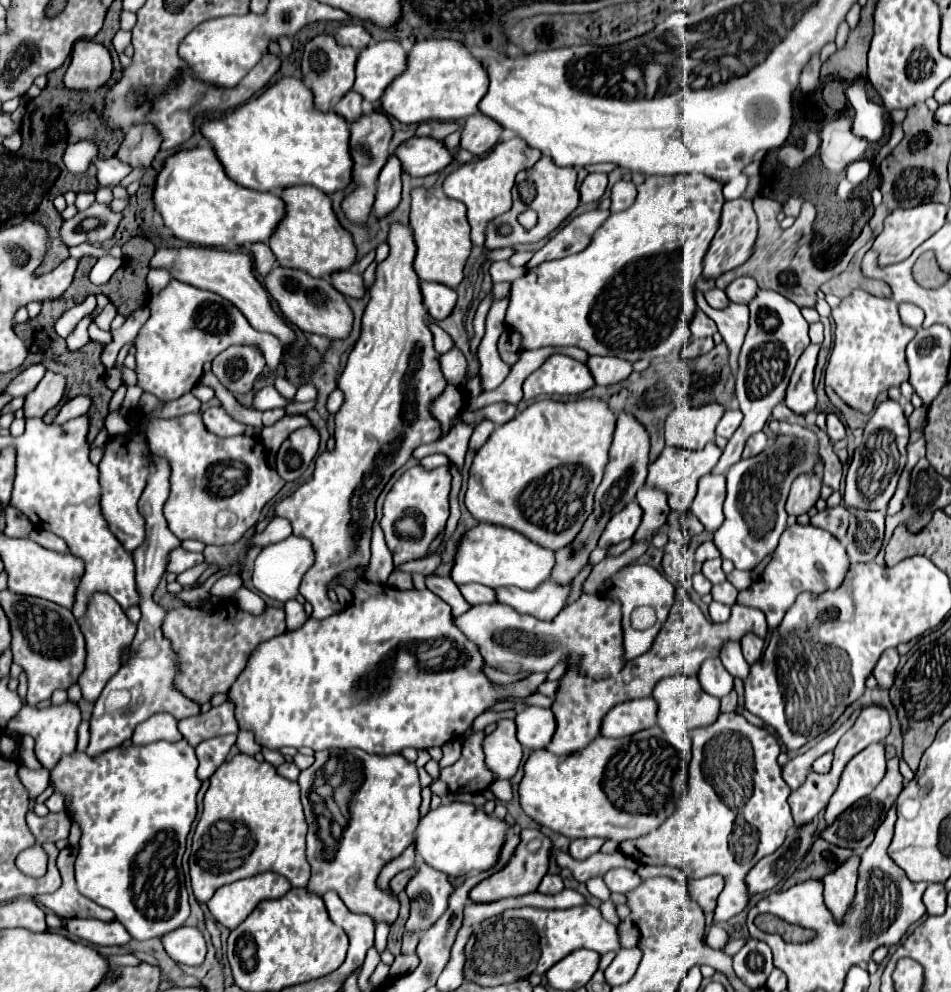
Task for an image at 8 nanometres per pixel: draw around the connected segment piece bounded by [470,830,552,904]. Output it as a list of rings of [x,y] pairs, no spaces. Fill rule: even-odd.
[[[522,830],[522,844],[518,846],[516,854],[512,856],[512,860],[496,874],[492,874],[490,878],[482,880],[476,888],[472,888],[470,892],[470,900],[476,902],[476,904],[490,904],[494,900],[504,900],[504,898],[514,898],[514,896],[524,896],[524,894],[530,894],[530,892],[536,892],[542,876],[546,874],[546,868],[548,868],[548,858],[550,858],[550,848],[552,848],[552,842],[550,838],[546,838],[540,830]],[[534,838],[540,838],[542,840],[542,846],[534,852],[528,850],[528,844],[534,840]]]

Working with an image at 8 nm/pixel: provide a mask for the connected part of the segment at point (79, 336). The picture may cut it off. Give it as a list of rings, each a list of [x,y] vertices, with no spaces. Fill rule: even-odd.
[[[90,312],[88,316],[84,316],[78,324],[76,324],[76,328],[72,330],[72,334],[66,338],[66,344],[68,344],[68,348],[82,348],[88,340],[90,340],[90,336],[88,336],[88,326],[94,322],[94,312]]]

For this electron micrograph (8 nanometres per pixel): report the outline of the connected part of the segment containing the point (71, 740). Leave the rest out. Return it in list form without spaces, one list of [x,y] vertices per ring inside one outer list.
[[[66,702],[62,706],[51,705],[46,709],[24,706],[22,712],[18,712],[8,723],[8,728],[19,734],[31,735],[36,740],[34,752],[38,762],[46,768],[52,770],[62,756],[72,754],[76,750],[76,736],[78,736],[78,726],[80,726],[80,710],[78,706]]]

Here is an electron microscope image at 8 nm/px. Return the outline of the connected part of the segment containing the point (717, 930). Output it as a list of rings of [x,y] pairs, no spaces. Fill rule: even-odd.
[[[712,926],[706,934],[706,940],[708,940],[708,946],[710,948],[716,948],[716,950],[724,950],[726,944],[730,942],[730,936],[728,932],[722,928],[722,926]]]

